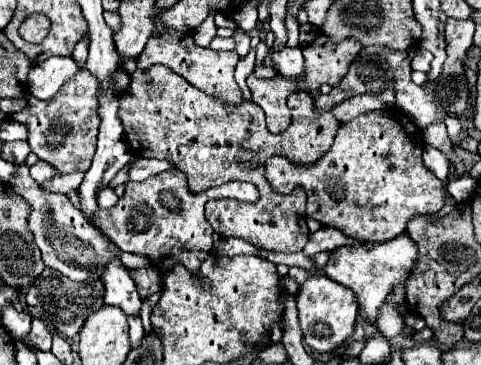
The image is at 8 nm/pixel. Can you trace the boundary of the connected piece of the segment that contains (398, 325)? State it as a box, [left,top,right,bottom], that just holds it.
[378,286,406,340]

